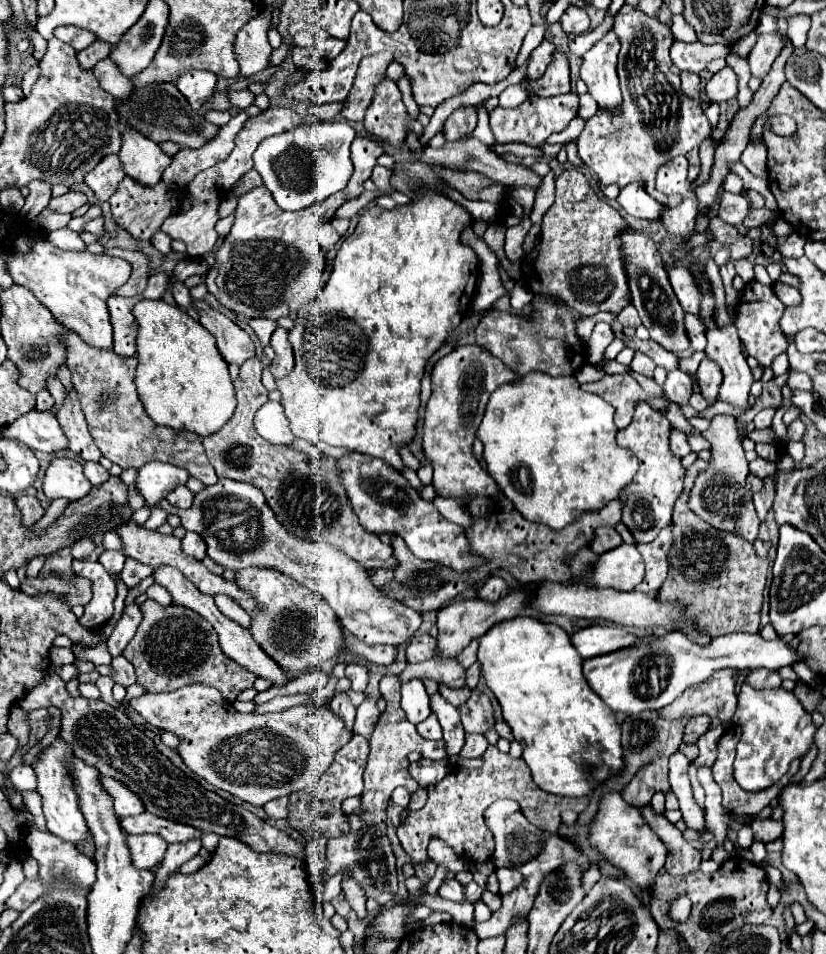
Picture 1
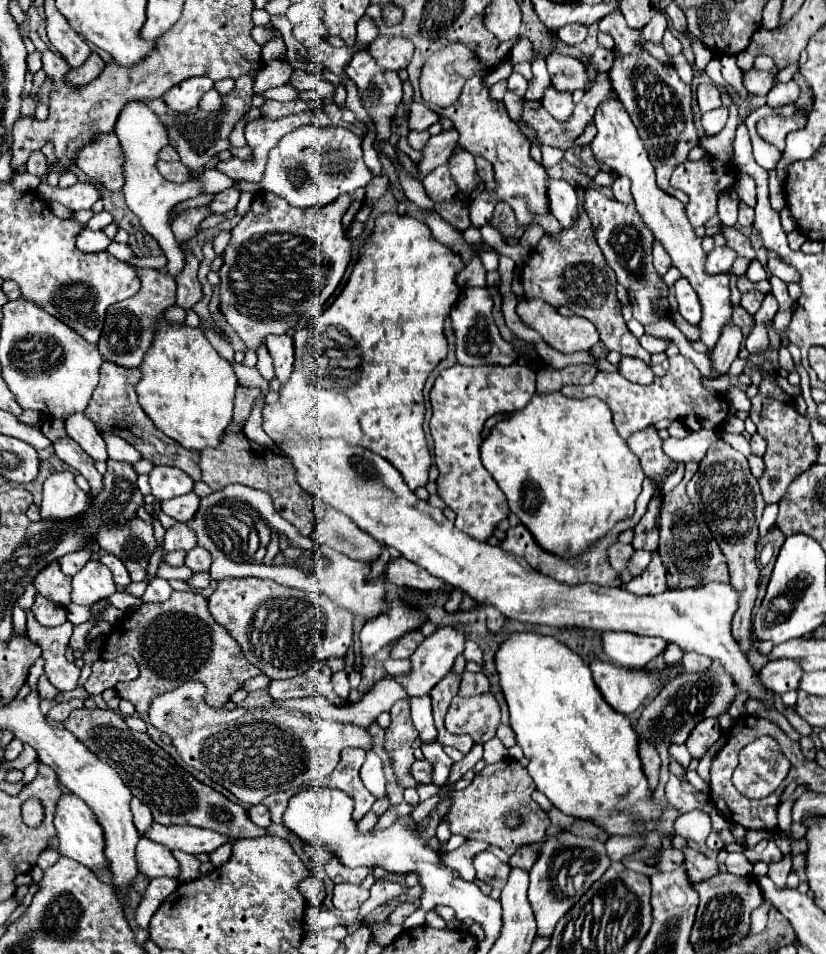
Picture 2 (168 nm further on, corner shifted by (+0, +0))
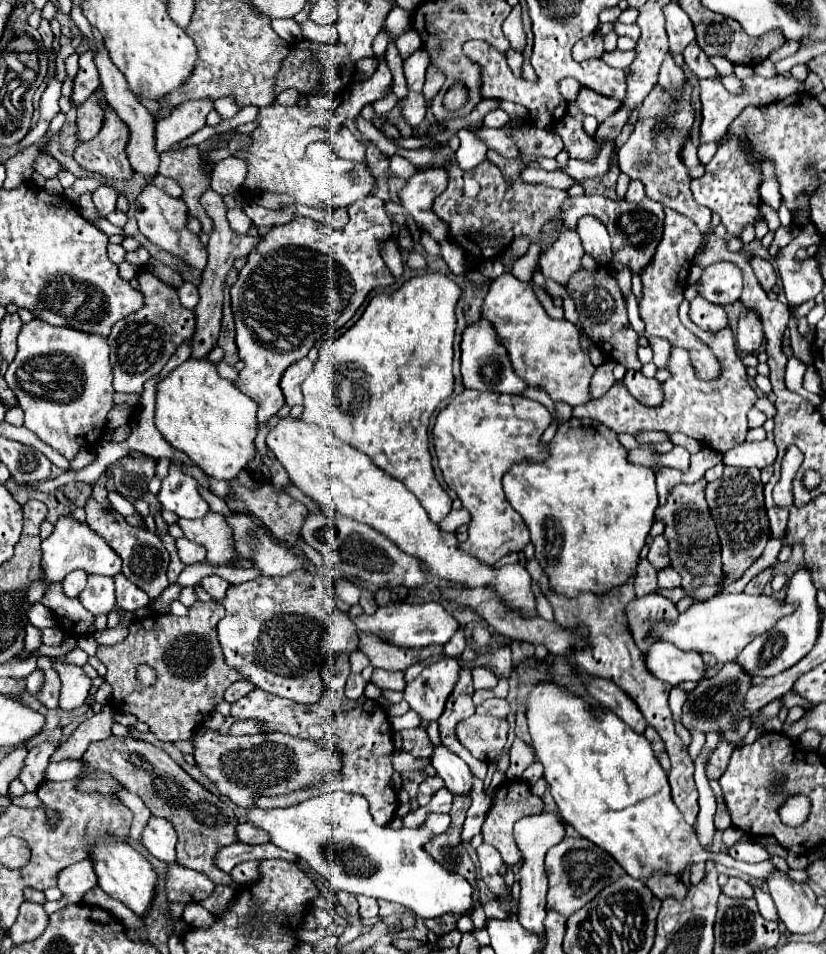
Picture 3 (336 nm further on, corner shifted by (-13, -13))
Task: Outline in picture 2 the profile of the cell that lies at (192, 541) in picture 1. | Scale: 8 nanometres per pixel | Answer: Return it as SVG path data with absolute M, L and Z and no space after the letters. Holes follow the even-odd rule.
M193 547L189 553L187 553L187 557L185 557L185 565L193 571L193 573L203 573L203 571L209 571L209 567L211 567L211 553L207 551L207 549L203 549L203 547Z

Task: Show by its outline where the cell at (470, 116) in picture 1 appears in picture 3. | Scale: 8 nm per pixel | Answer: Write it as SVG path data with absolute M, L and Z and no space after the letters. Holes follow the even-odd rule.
M432 166L416 172L400 192L402 206L416 220L418 226L426 228L438 242L448 238L446 222L438 220L432 212L432 202L448 186L448 170L444 166Z

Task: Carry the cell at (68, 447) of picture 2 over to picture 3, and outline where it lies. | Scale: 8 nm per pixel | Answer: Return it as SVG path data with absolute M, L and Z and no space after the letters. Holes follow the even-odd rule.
M90 496L86 502L86 522L90 524L90 528L94 528L94 532L102 534L106 542L110 542L110 546L120 554L120 558L124 560L122 574L128 580L132 580L138 588L142 588L150 598L158 598L164 592L164 588L168 586L166 570L170 564L170 554L154 532L142 526L130 526L126 522L126 516L122 516L118 510L102 506L100 502L94 500L94 496Z

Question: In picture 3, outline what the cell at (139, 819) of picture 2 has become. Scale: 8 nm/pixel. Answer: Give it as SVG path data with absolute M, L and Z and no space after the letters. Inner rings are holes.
M150 816L144 832L142 832L142 844L146 850L162 860L162 862L174 862L176 860L176 832L168 820Z

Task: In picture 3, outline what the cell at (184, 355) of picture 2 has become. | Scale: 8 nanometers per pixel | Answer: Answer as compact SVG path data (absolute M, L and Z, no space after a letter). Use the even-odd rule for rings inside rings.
M188 358L158 384L154 424L168 444L188 454L206 474L230 480L254 458L256 410L258 404L238 390L234 382L222 378L214 362L208 358Z

